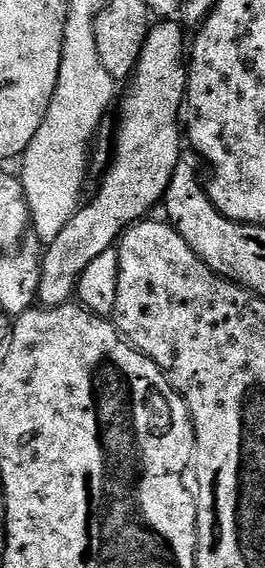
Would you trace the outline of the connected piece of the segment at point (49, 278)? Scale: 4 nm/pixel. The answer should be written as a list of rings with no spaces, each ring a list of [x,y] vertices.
[[[164,18],[159,22],[153,23],[148,30],[148,37],[142,46],[142,54],[136,63],[136,70],[130,77],[130,83],[127,85],[128,93],[124,96],[124,105],[120,108],[120,125],[116,128],[116,153],[112,156],[112,165],[104,172],[104,177],[100,180],[100,189],[96,192],[96,197],[92,201],[89,199],[79,210],[74,214],[74,218],[70,218],[70,222],[66,222],[65,228],[62,229],[62,234],[58,234],[58,238],[54,238],[54,242],[47,245],[42,252],[42,263],[40,266],[40,291],[38,300],[43,307],[57,308],[63,304],[69,303],[73,299],[74,293],[77,291],[80,274],[86,270],[86,266],[90,266],[90,262],[94,262],[94,258],[98,258],[98,254],[102,254],[108,248],[113,247],[124,234],[124,229],[130,224],[137,223],[149,215],[148,212],[152,207],[159,205],[163,201],[164,196],[168,192],[170,180],[174,178],[174,172],[180,161],[182,151],[182,109],[186,104],[186,93],[188,91],[188,65],[186,63],[186,40],[184,44],[185,29],[181,27],[175,19]]]

